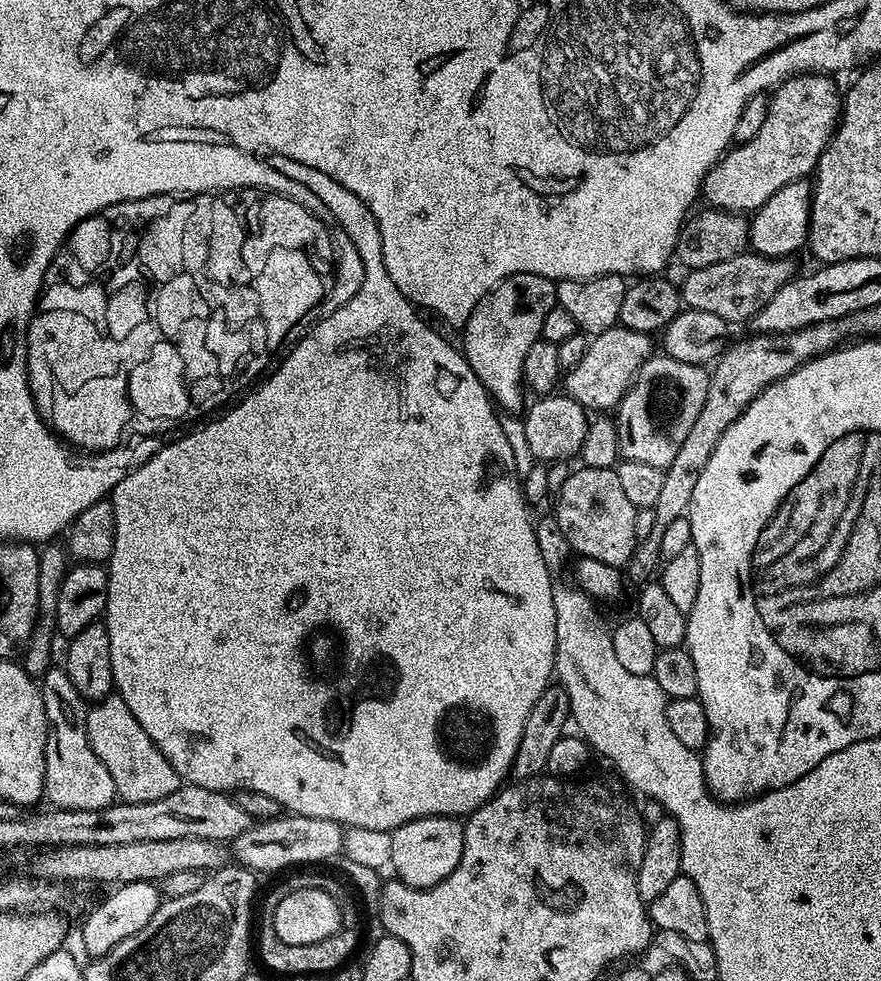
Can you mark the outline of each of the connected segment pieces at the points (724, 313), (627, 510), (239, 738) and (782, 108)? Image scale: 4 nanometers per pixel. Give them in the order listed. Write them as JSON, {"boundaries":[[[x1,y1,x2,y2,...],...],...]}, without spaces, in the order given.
{"boundaries":[[[741,254,734,258,726,258,726,262,714,262,714,266,693,268,687,273,688,277,685,278,684,284,679,285,680,298,687,307,694,310,710,310,710,314,718,314,718,318,728,321,729,325,736,326,743,320,744,323,751,321,752,316,758,314,758,310,762,310,762,306,766,306,766,302,770,302,774,294,778,294,781,286,787,280,793,279,792,263,793,261,788,258]],[[583,466,577,468,570,472,562,482,561,492,554,496,555,527,564,535,573,553,589,556,598,562,627,565,638,543,634,528,636,507,630,498,626,498,615,470]],[[331,182,329,189,324,192,328,211,338,222,342,222,340,231,350,238,350,242,354,242,358,258,362,258,364,277,354,298,350,298,350,302,346,302,338,310,321,315,321,320,317,319,307,334,294,345,292,353,276,368,271,369,267,379,257,383,254,390,220,414,225,416,217,415,201,423,197,432,188,432,169,444,165,443,147,462,139,464,133,472,126,474,126,478,122,478,122,482,118,482,118,486,114,486,110,499,112,508,116,511,116,533,114,550,106,561,108,597,102,621,109,632,110,666,113,668,112,682,115,691,126,702,126,706,130,706,130,714,138,718,142,730,150,734,150,740,158,746,158,750,166,754,170,766,174,766,181,781,227,794,235,793,241,788,262,790,262,794,270,794,270,798,279,802,281,809,298,816,326,818,336,820,348,828,364,827,366,830,392,833,404,823,423,816,467,817,491,800,509,779,526,718,530,718,534,702,538,702,538,698,550,687,556,670,556,611,552,593,554,576,548,571,548,564,542,558,541,537,538,532,536,536,535,530,532,529,532,520,528,517,530,505,524,499,522,479,515,469,514,451,510,450,510,444,502,432,500,416,492,397,474,374,463,351,457,345,455,348,450,341,443,340,426,321,419,320,412,313,412,301,405,298,398,286,394,286,382,254,382,234,378,230,374,214,370,214,370,206,366,206,366,202,358,198,358,194,346,190,342,182]],[[804,72,777,85,760,130,747,144,729,149,708,172,703,199,721,211,748,214,761,208,782,186,811,175,840,120,842,94,833,80,828,74]]]}

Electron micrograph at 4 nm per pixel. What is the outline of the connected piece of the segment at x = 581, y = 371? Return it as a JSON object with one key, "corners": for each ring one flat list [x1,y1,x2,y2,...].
{"corners":[[623,326,611,328,591,337,586,354,582,356,582,362,567,369,562,380,563,391,570,398,577,400,586,410,615,409,621,398,627,394,637,370,653,356,652,340,653,337,647,332,630,330]]}

